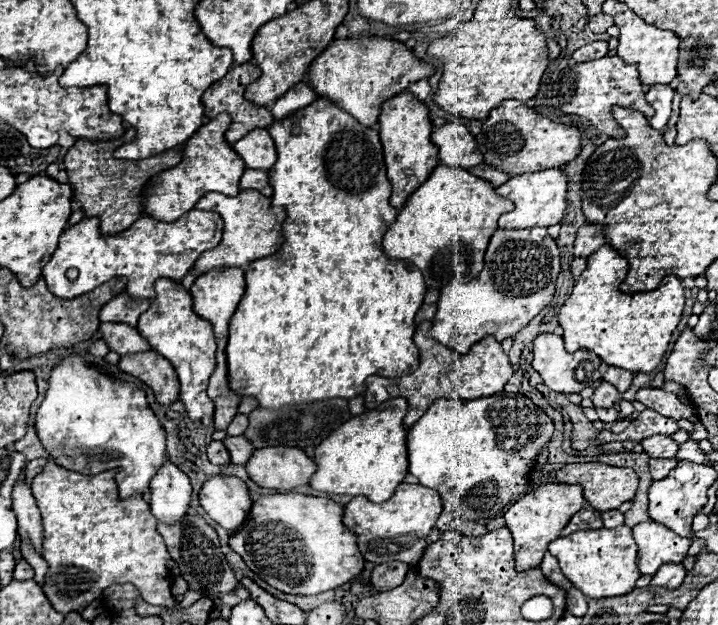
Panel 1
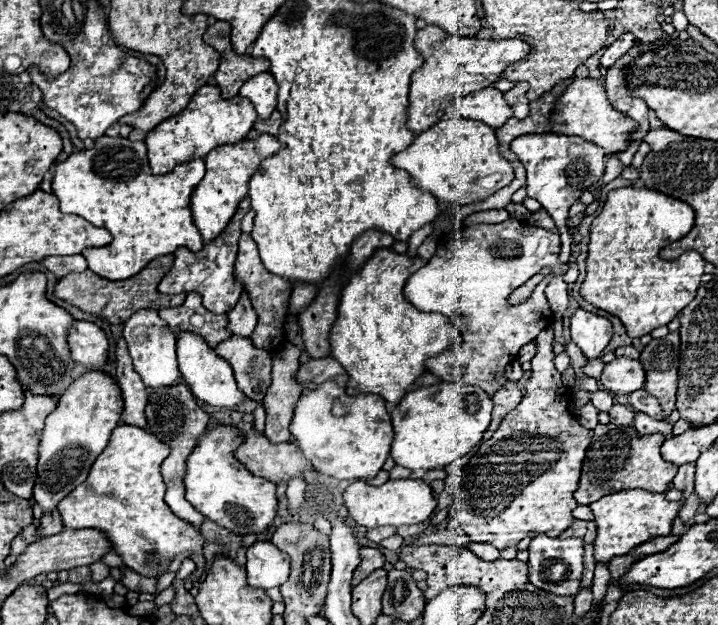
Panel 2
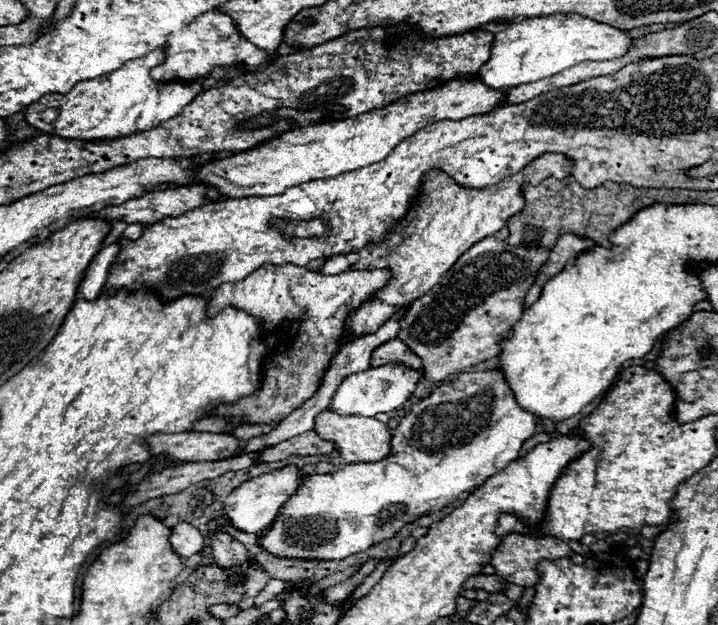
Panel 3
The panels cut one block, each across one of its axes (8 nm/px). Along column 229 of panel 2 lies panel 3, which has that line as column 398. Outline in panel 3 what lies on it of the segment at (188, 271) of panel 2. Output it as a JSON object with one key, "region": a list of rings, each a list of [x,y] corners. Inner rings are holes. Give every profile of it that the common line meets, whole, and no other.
{"region":[[[542,154],[540,158],[536,158],[536,162],[532,162],[532,166],[520,170],[520,174],[514,174],[512,178],[504,178],[504,182],[498,182],[496,186],[484,190],[462,188],[454,184],[444,172],[438,170],[426,174],[422,178],[422,194],[418,202],[412,206],[408,216],[402,222],[398,222],[394,230],[386,234],[380,246],[366,246],[358,254],[346,254],[346,256],[340,254],[340,258],[330,258],[324,262],[322,268],[318,268],[318,272],[326,276],[340,274],[344,270],[388,268],[392,272],[388,284],[348,316],[348,320],[344,322],[342,340],[352,342],[362,334],[376,332],[392,314],[400,312],[404,306],[408,306],[416,298],[424,296],[432,286],[436,286],[440,278],[450,270],[450,266],[470,246],[504,228],[508,218],[524,208],[516,204],[516,194],[520,194],[520,188],[524,184],[536,186],[548,176],[562,180],[570,174],[570,170],[572,170],[572,162],[568,162],[562,154]]]}

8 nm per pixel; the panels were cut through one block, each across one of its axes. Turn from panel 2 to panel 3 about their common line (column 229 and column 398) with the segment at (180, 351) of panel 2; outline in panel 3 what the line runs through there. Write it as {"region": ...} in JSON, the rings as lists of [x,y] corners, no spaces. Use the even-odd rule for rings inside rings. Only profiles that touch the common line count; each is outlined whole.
{"region":[[[386,364],[380,368],[368,368],[364,374],[352,374],[336,390],[330,410],[338,414],[358,414],[358,416],[376,416],[398,410],[416,390],[416,384],[424,378],[424,370],[412,370],[404,364]]]}

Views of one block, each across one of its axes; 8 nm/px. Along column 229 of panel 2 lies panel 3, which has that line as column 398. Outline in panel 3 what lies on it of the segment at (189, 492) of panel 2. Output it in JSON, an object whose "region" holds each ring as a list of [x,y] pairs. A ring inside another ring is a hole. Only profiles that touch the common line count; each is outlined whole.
{"region":[[[500,370],[464,372],[454,380],[442,384],[428,398],[420,400],[410,408],[398,428],[394,428],[394,436],[390,442],[392,452],[384,460],[356,462],[344,466],[334,474],[312,474],[310,478],[302,474],[298,466],[290,464],[286,468],[252,478],[244,482],[244,486],[238,486],[228,496],[224,512],[230,518],[232,526],[244,532],[266,532],[272,526],[262,536],[260,544],[276,556],[342,560],[370,548],[374,542],[392,538],[402,526],[448,506],[464,490],[484,484],[486,478],[498,474],[502,468],[518,458],[522,444],[536,434],[536,426],[538,416],[524,410],[516,402],[514,392],[510,390]]]}

